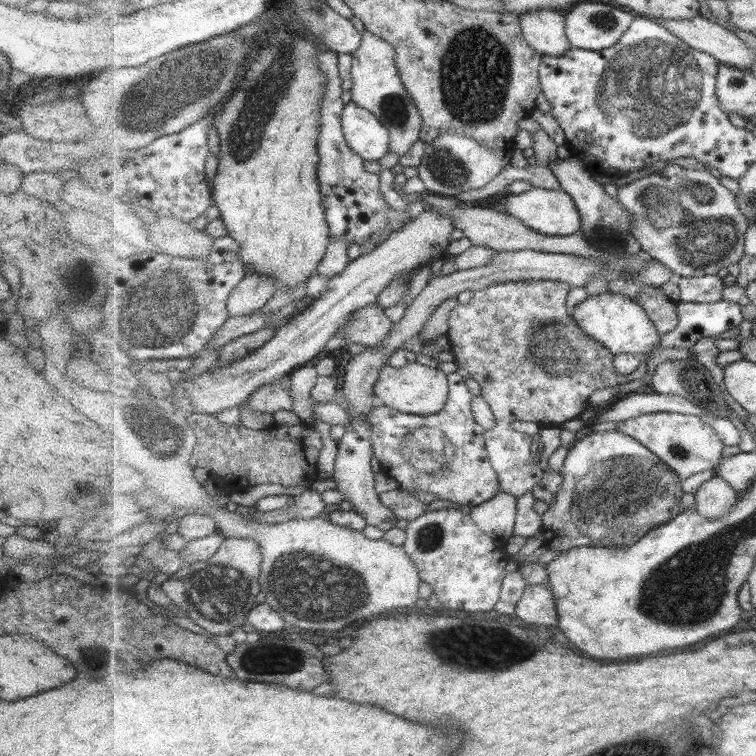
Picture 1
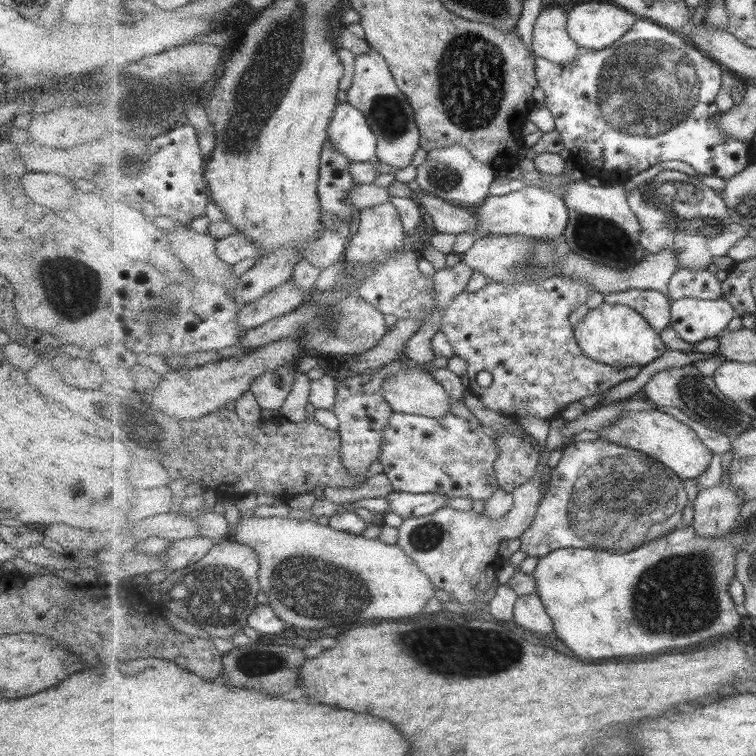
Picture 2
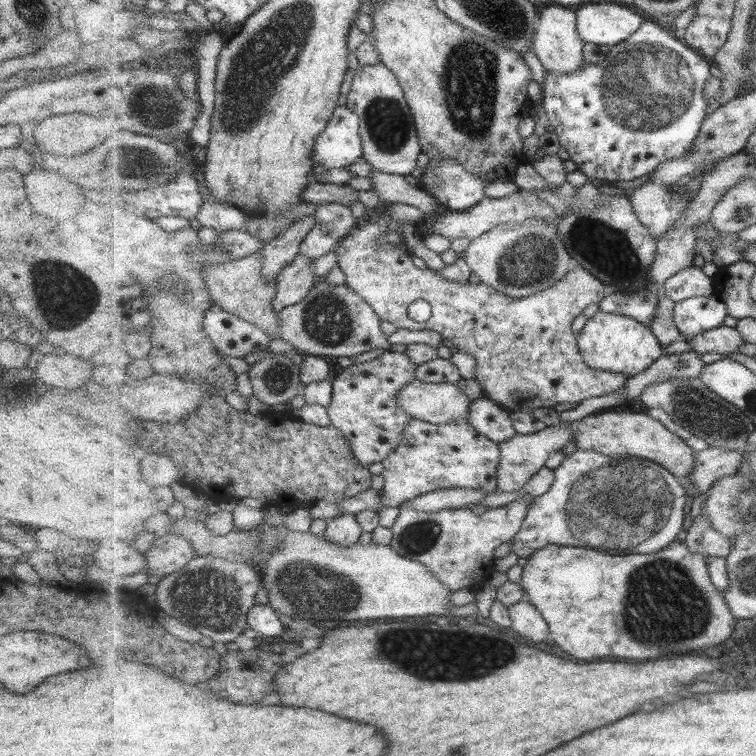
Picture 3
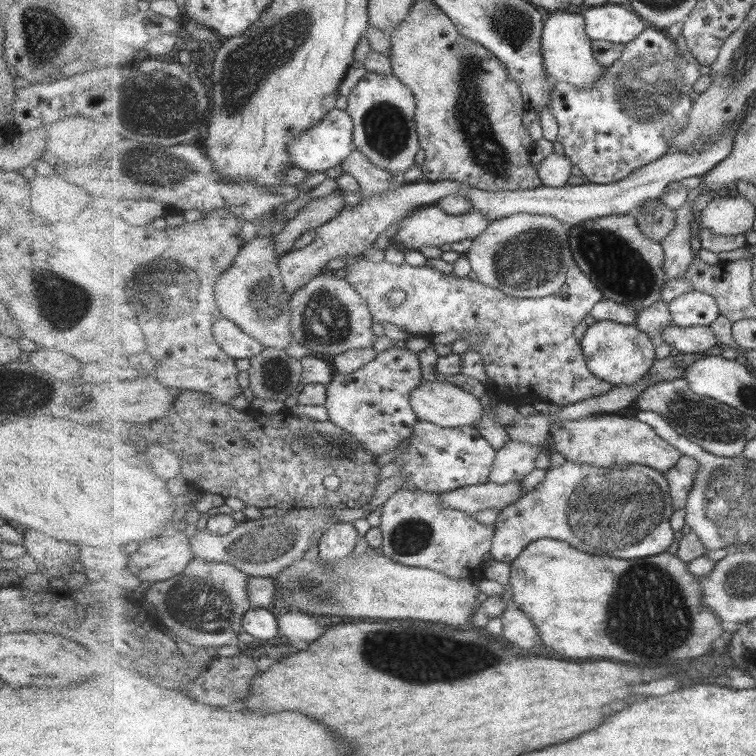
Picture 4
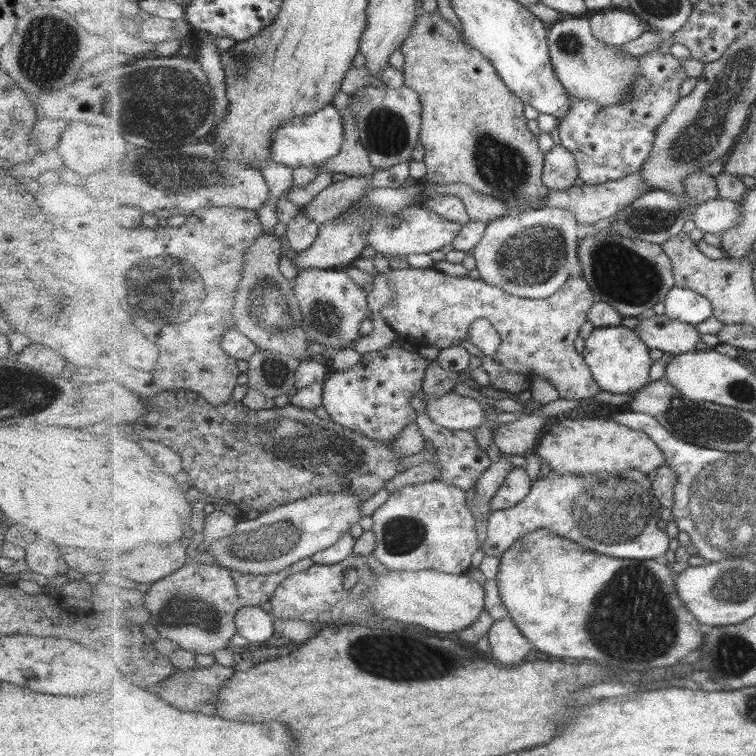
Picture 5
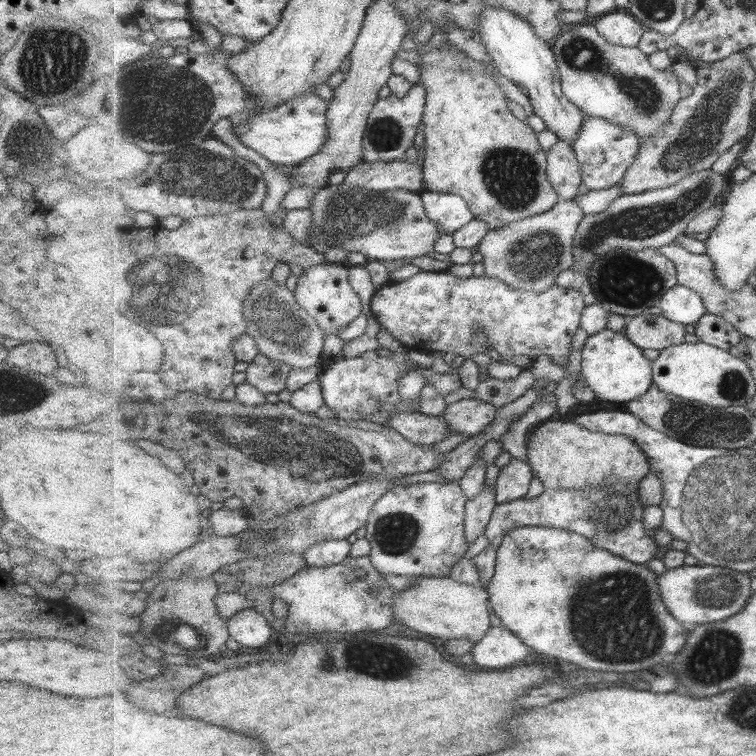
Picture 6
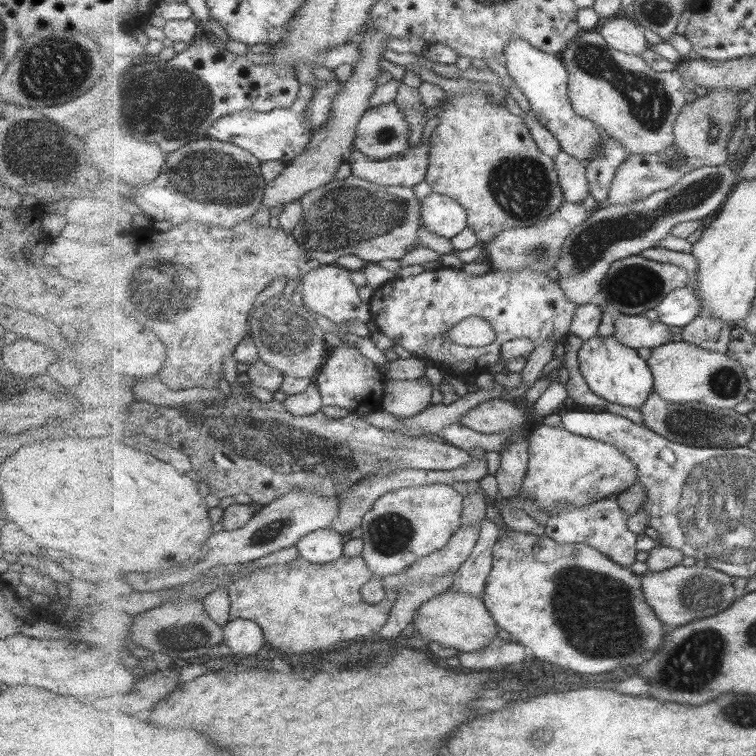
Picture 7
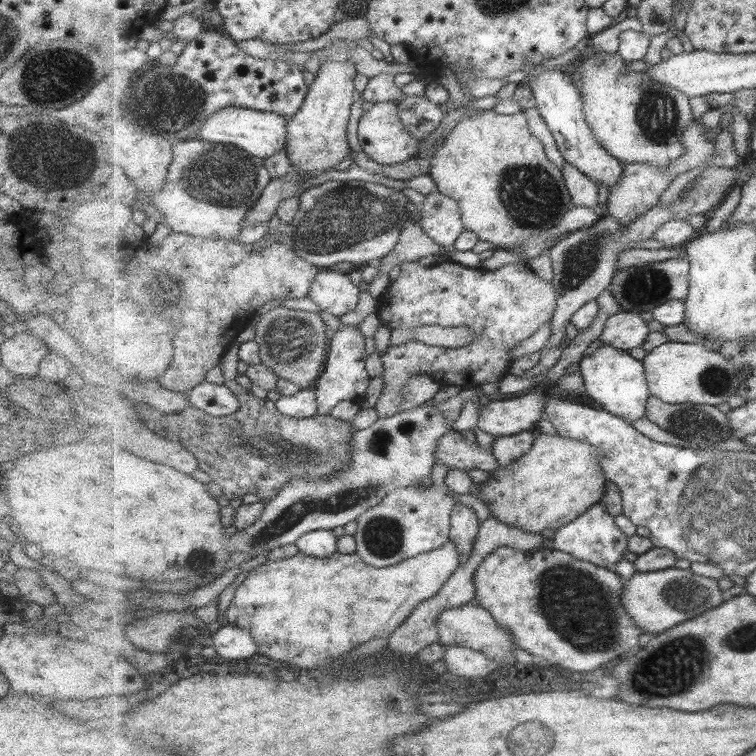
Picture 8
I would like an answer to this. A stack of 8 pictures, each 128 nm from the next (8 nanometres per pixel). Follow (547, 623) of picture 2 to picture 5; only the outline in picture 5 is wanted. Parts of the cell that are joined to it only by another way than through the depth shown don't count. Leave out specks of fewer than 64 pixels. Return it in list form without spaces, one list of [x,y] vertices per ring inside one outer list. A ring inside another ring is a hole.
[[[510,616],[495,621],[487,635],[490,640],[489,658],[499,664],[519,664],[529,652],[536,650]]]

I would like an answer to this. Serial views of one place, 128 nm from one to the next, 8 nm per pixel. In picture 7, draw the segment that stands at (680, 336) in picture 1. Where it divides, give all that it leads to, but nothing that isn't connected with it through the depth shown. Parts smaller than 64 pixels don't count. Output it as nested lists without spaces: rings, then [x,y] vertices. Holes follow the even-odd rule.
[[[689,286],[674,290],[657,308],[658,320],[667,326],[683,328],[697,318],[702,302]]]

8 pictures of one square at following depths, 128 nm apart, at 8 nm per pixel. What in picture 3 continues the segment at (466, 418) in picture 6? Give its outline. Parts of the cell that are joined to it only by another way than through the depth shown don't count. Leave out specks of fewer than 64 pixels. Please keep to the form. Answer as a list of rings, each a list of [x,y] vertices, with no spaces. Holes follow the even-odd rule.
[[[416,378],[400,392],[401,406],[414,416],[415,419],[429,421],[431,424],[451,424],[458,418],[469,418],[471,408],[471,398],[453,383],[435,383],[423,381]]]

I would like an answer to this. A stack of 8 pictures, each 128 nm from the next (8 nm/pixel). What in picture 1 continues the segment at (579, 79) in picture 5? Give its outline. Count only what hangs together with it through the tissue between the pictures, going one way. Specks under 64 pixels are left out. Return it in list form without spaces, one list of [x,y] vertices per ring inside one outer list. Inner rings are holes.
[[[533,10],[521,15],[521,24],[529,44],[543,55],[563,56],[573,47],[566,33],[566,16],[559,12]]]

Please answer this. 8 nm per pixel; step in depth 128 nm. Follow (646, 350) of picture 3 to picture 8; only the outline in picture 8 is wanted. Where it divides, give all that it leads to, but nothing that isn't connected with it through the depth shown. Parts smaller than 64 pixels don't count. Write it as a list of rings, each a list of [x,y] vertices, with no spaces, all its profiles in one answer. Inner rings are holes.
[[[597,344],[584,355],[584,359],[579,363],[579,370],[584,374],[584,392],[591,396],[594,404],[601,404],[607,412],[620,416],[629,423],[641,420],[647,415],[652,394],[646,370],[644,364],[627,351]]]

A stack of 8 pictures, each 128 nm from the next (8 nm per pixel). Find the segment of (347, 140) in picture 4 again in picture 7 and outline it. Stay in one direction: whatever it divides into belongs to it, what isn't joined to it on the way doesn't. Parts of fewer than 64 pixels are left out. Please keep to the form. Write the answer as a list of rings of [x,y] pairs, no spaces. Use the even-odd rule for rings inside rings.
[[[301,84],[301,92],[291,108],[277,108],[271,112],[245,109],[222,116],[208,130],[209,138],[235,144],[236,149],[248,150],[262,162],[272,160],[291,161],[304,153],[313,136],[310,124],[306,122],[306,110],[314,99],[315,86]]]

